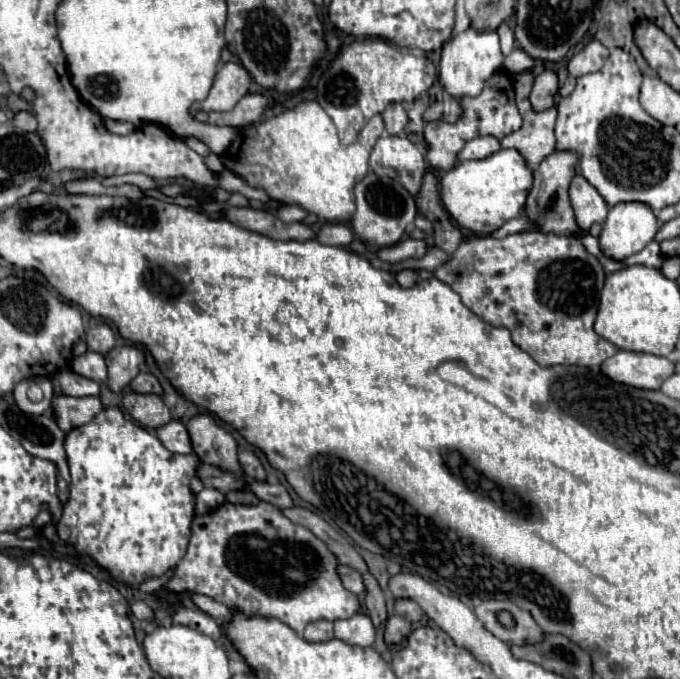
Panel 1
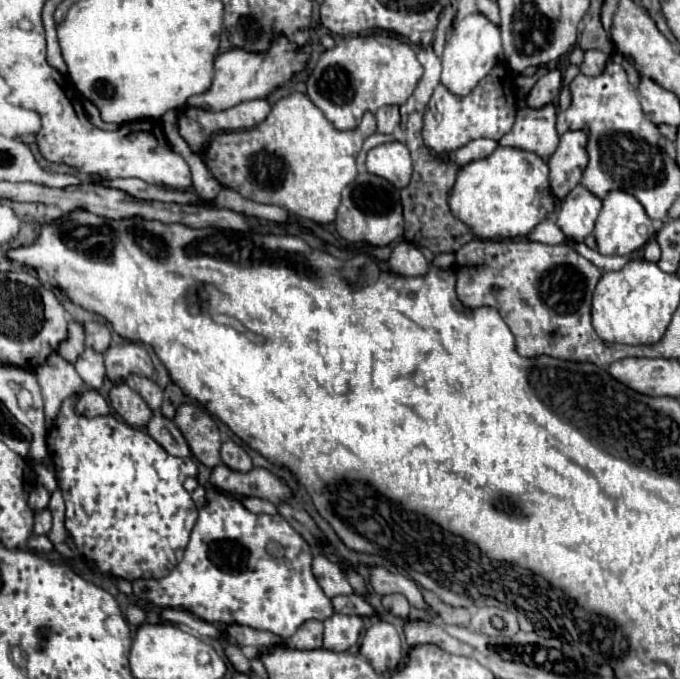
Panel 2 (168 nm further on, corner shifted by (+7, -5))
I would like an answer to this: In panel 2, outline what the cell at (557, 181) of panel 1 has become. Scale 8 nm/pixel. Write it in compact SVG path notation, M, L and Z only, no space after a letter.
M568 130L560 136L560 144L556 152L548 158L550 164L550 186L558 200L580 182L582 172L588 164L586 152L588 132L586 130Z

